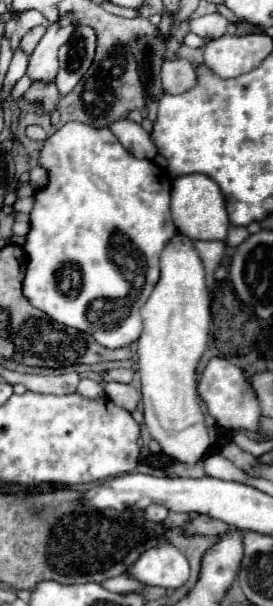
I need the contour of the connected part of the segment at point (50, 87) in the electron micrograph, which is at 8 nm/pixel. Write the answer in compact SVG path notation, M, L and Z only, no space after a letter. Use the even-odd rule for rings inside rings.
M37 80L37 82L33 82L31 92L33 92L33 94L31 94L31 100L37 102L43 112L45 112L45 110L47 110L47 112L53 110L53 108L57 106L59 98L61 98L53 82L41 82L41 80Z

